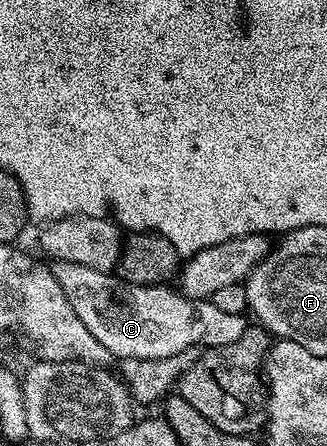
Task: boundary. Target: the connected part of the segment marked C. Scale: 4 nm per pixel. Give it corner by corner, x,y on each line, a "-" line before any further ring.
55,262
53,271
57,284
61,284
61,292
65,292
65,300
73,304
73,312
77,312
81,324
85,324
85,328
93,332
93,340
97,340
97,344
105,344
105,348
115,360
161,360
165,356
177,356
177,352
185,352
185,348
233,344
233,340
240,338
249,325
243,314
224,312
206,298
187,298
178,289
167,290
166,285
138,286
135,283
127,283
114,273
85,268
84,265
72,262

